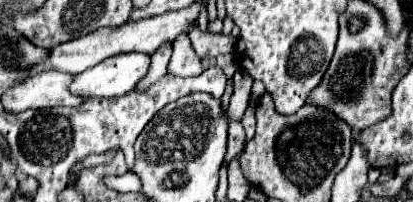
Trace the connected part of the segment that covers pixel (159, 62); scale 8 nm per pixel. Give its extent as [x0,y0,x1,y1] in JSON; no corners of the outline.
[139,43,173,85]

